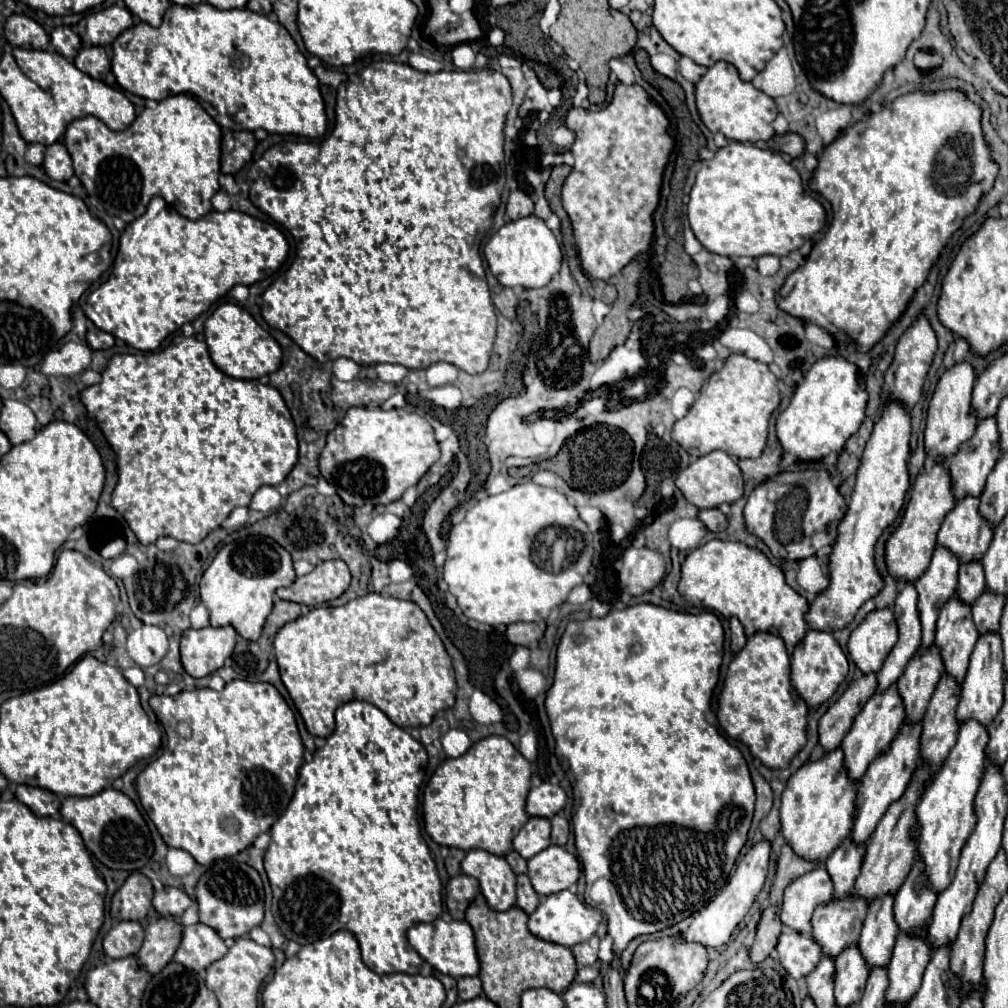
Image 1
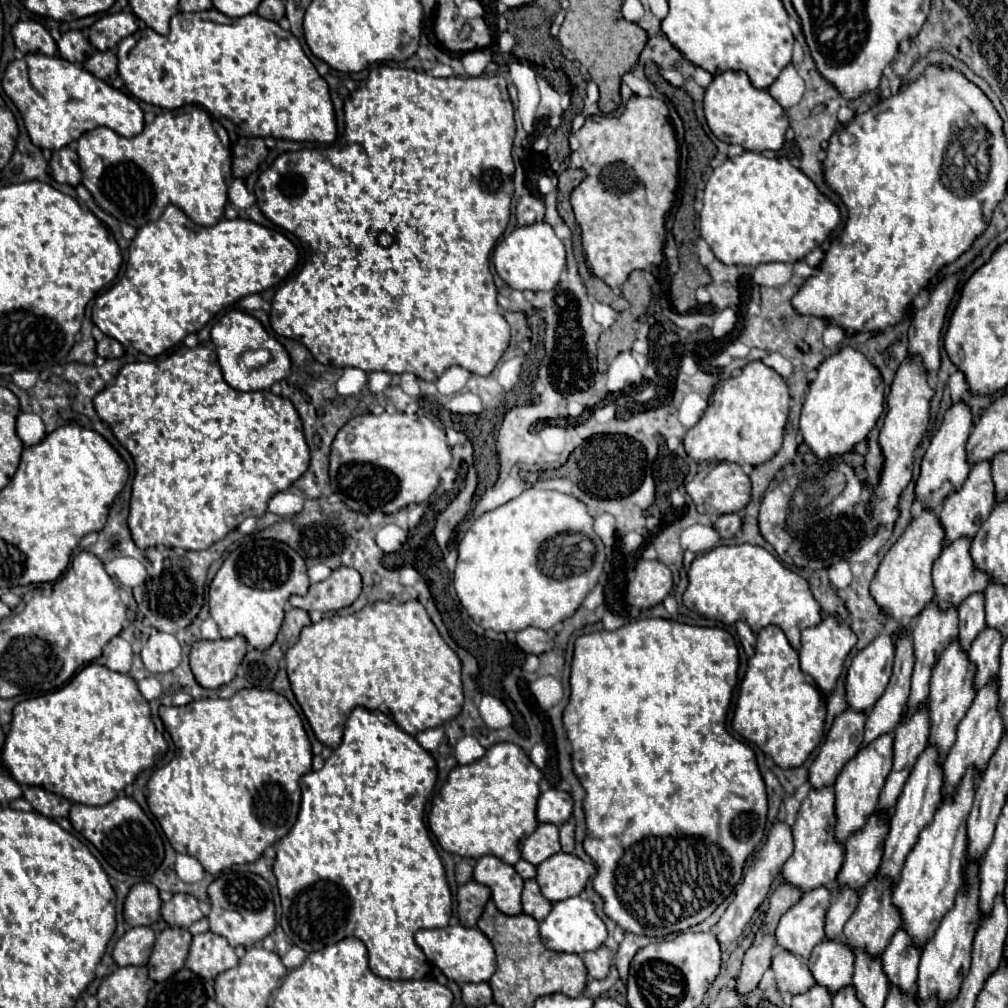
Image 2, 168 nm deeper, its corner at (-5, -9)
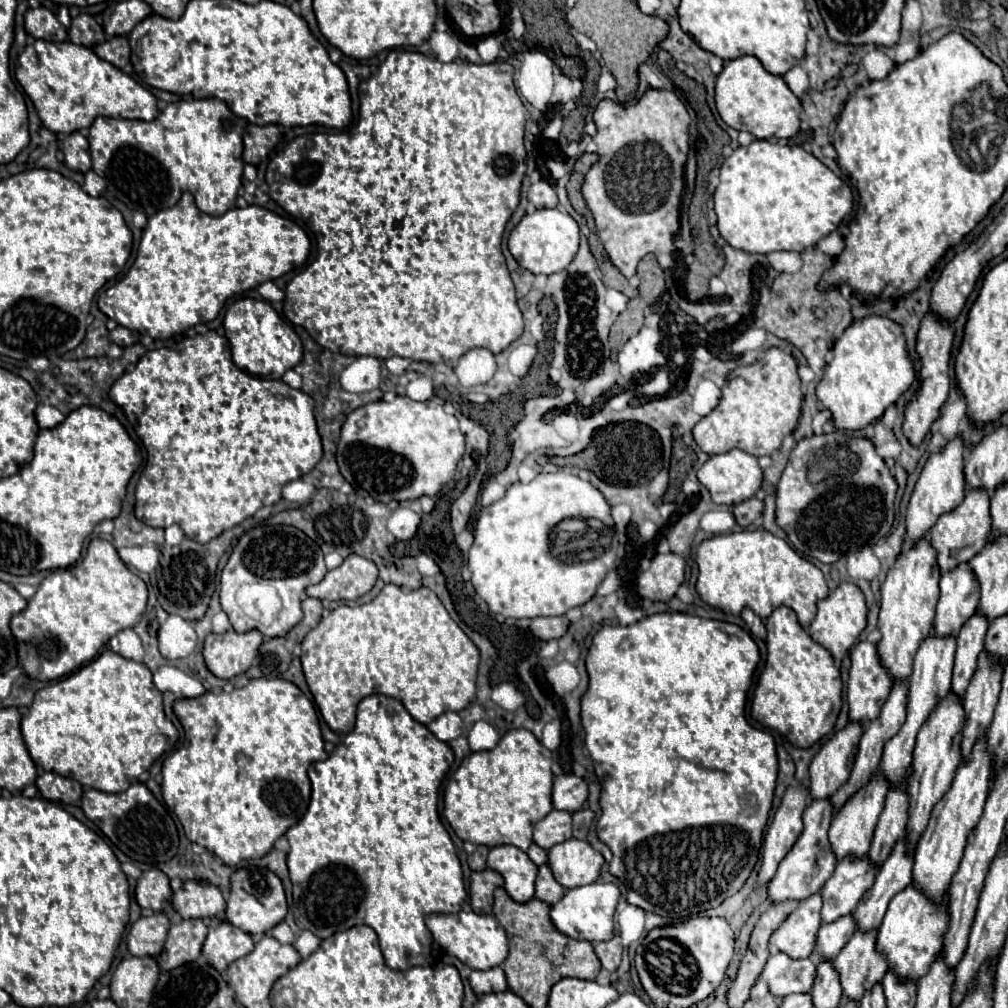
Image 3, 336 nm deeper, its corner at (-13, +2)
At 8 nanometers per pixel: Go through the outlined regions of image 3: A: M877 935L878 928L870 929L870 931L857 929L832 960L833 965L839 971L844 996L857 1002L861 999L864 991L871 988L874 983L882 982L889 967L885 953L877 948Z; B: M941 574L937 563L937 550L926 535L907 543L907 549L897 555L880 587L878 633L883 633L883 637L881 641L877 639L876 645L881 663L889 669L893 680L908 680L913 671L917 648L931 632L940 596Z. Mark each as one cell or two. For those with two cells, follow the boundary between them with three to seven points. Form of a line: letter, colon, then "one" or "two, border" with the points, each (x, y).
A: one
B: one

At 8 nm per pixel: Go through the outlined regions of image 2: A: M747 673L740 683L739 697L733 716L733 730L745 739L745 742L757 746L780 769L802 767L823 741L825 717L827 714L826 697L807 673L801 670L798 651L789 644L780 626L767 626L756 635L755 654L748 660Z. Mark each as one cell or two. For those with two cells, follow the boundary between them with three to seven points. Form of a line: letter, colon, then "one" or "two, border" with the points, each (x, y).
A: one

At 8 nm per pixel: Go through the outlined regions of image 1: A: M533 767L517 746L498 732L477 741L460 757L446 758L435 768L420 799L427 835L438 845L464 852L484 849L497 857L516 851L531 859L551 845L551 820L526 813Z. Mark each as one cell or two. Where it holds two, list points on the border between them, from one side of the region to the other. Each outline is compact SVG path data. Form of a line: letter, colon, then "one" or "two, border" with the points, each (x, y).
A: two, border (529, 816), (513, 836), (513, 849)

